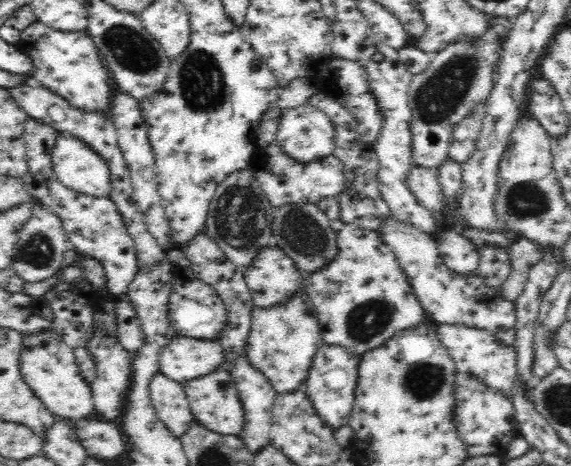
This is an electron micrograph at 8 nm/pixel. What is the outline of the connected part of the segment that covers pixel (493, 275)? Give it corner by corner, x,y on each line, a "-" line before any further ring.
487,247
480,250
480,259
476,274
491,288
500,286
511,274
511,259
503,247

